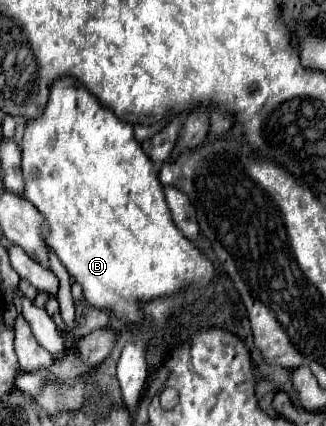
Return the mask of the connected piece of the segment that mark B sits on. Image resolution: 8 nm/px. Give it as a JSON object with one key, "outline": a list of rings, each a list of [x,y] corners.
{"outline":[[[61,76],[57,78],[53,84],[51,84],[51,90],[49,90],[49,100],[41,112],[39,118],[31,120],[25,128],[25,136],[23,136],[23,142],[21,142],[21,174],[23,174],[23,198],[29,200],[37,210],[39,214],[43,216],[45,220],[45,228],[43,228],[43,238],[47,242],[47,246],[51,250],[55,250],[55,254],[59,256],[59,260],[63,262],[63,266],[67,268],[67,272],[83,286],[83,294],[87,298],[87,302],[95,308],[113,308],[115,314],[121,318],[121,320],[129,320],[129,322],[139,322],[141,320],[141,312],[137,308],[139,302],[147,302],[147,300],[153,300],[157,296],[171,296],[171,294],[177,294],[177,292],[183,292],[191,286],[205,286],[211,278],[213,278],[213,264],[201,254],[201,250],[195,248],[195,244],[191,244],[183,234],[181,230],[173,224],[171,220],[171,214],[169,214],[169,208],[165,204],[165,198],[163,198],[163,186],[161,182],[157,180],[157,170],[153,168],[153,162],[145,156],[141,144],[135,140],[133,136],[133,126],[129,122],[123,122],[119,120],[113,110],[109,110],[107,106],[103,106],[93,94],[89,94],[89,90],[77,82],[75,78],[71,76]]]}

